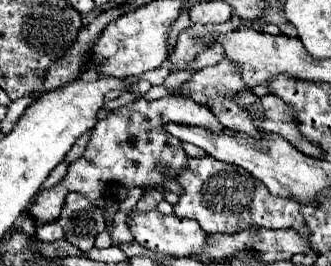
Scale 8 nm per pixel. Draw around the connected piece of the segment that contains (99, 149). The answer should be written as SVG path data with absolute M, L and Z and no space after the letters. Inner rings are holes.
M170 94L150 102L138 98L128 106L112 110L104 120L98 122L98 126L94 126L84 154L68 166L66 178L58 186L40 192L34 198L34 204L30 206L30 214L34 216L34 220L38 224L46 224L58 218L70 192L80 192L94 206L102 206L106 200L116 200L118 192L122 190L128 192L132 188L142 188L146 192L160 188L164 180L176 180L176 176L188 166L188 154L184 152L182 142L164 130L164 126L170 122L200 126L210 130L212 134L230 134L230 130L224 128L214 116L210 106L198 104L190 96Z

